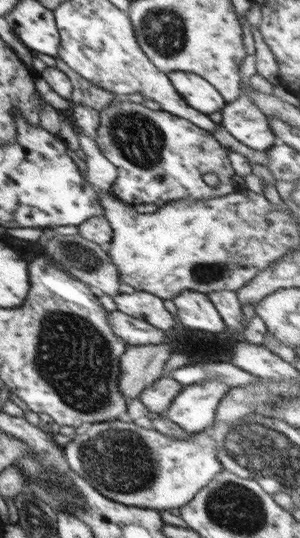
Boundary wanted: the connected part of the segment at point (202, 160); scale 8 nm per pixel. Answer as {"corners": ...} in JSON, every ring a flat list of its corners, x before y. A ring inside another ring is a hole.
{"corners":[[121,96,114,97,108,107,99,110,99,117,95,141,100,152,118,170,111,190,124,203,161,207,180,199,196,201,238,190,230,182,235,172,228,159,228,149,220,145,212,133,189,120,162,109,151,110],[204,174,216,174,218,185,206,184]]}

